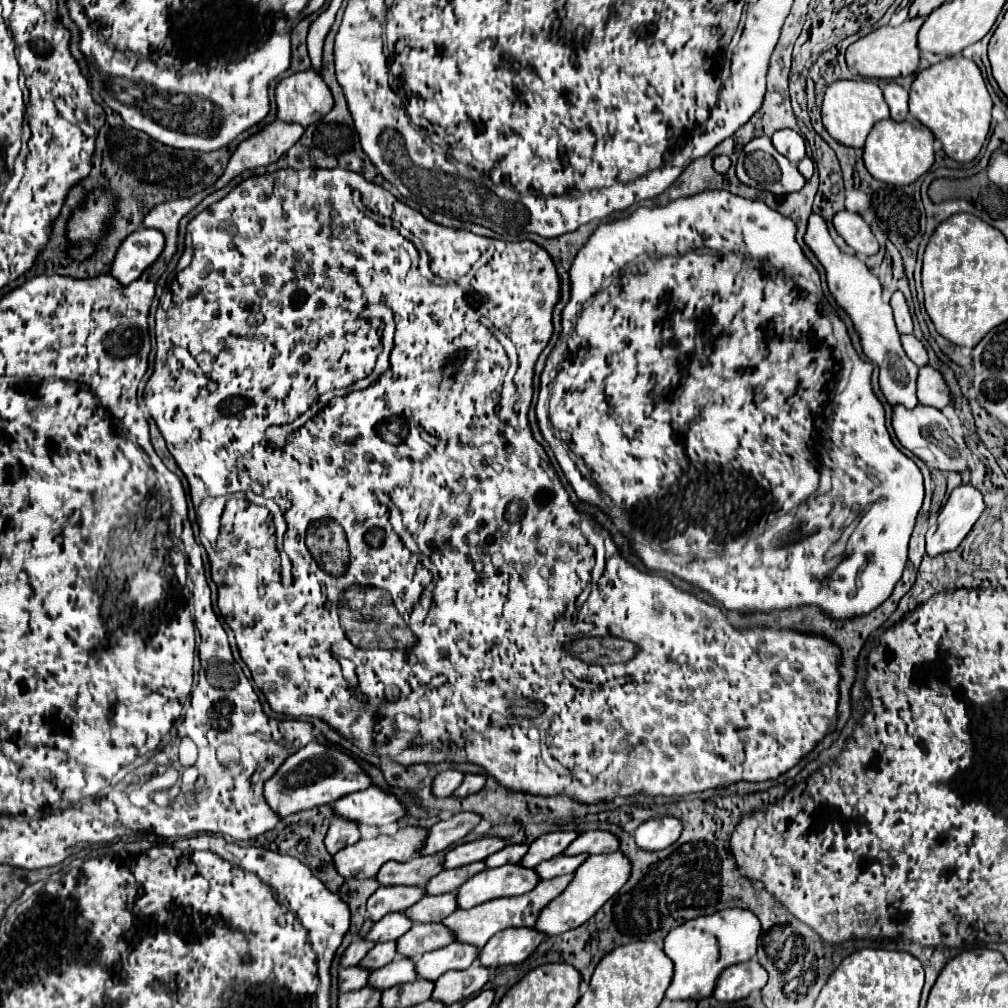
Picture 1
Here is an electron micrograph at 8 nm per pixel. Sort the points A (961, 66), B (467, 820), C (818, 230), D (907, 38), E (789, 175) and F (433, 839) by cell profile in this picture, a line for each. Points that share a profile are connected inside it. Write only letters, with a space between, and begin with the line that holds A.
A
B F
C
D
E

